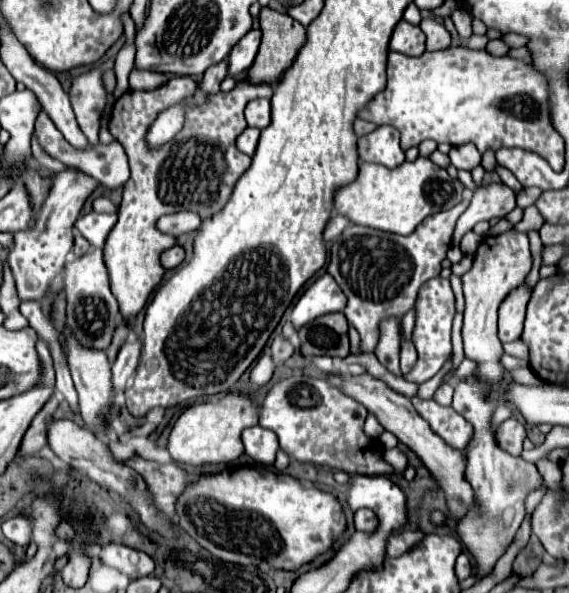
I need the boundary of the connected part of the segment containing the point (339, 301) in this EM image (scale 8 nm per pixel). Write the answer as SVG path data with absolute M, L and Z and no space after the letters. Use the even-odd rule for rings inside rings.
M323 274L299 296L291 312L291 322L295 324L295 328L299 328L301 324L315 320L317 316L343 310L345 304L347 304L347 296L337 286L333 276Z

